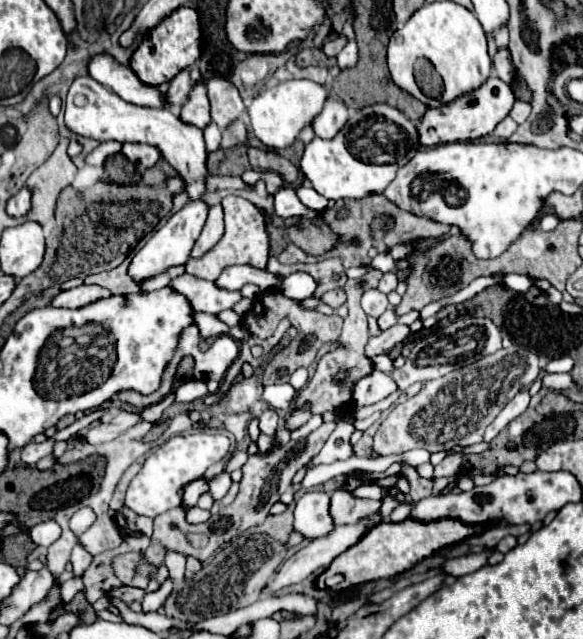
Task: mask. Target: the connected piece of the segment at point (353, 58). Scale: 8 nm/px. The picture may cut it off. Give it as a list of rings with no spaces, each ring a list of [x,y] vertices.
[[[354,40],[349,41],[336,58],[338,58],[338,66],[340,66],[340,68],[350,68],[350,66],[354,66],[354,64],[358,62],[356,42],[354,42]]]

